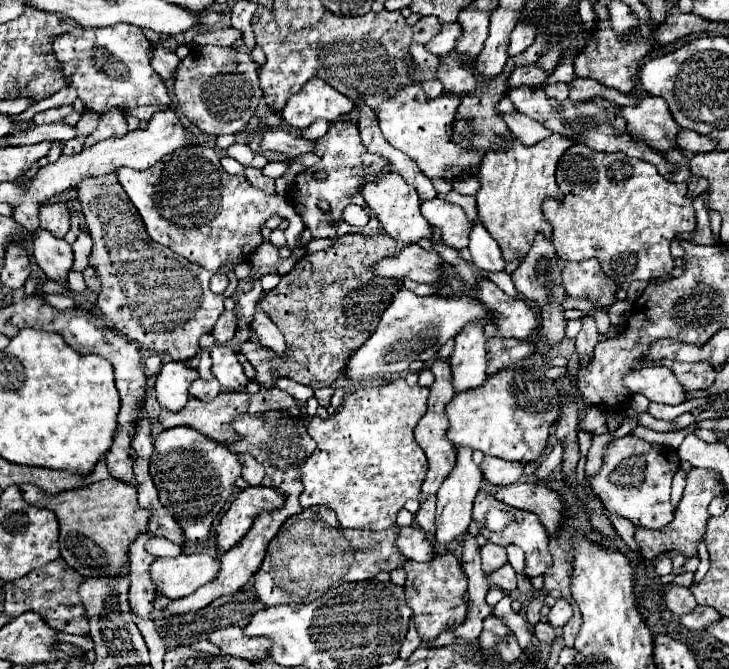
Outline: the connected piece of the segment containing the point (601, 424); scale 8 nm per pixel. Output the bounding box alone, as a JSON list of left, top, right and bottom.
[578,406,610,436]

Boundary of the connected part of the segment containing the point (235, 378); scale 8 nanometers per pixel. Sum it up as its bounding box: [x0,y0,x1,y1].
[210,344,250,392]

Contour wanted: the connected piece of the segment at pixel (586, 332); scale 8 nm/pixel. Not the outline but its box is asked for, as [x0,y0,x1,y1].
[576,314,598,356]

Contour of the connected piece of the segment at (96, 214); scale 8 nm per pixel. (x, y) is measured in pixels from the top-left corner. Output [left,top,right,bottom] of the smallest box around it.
[74,174,238,362]

